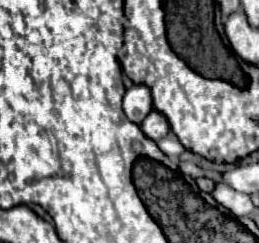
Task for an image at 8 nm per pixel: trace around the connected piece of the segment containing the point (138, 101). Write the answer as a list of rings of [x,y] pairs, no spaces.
[[[144,84],[132,86],[124,94],[124,114],[134,124],[142,124],[146,114],[152,110],[152,94]]]

